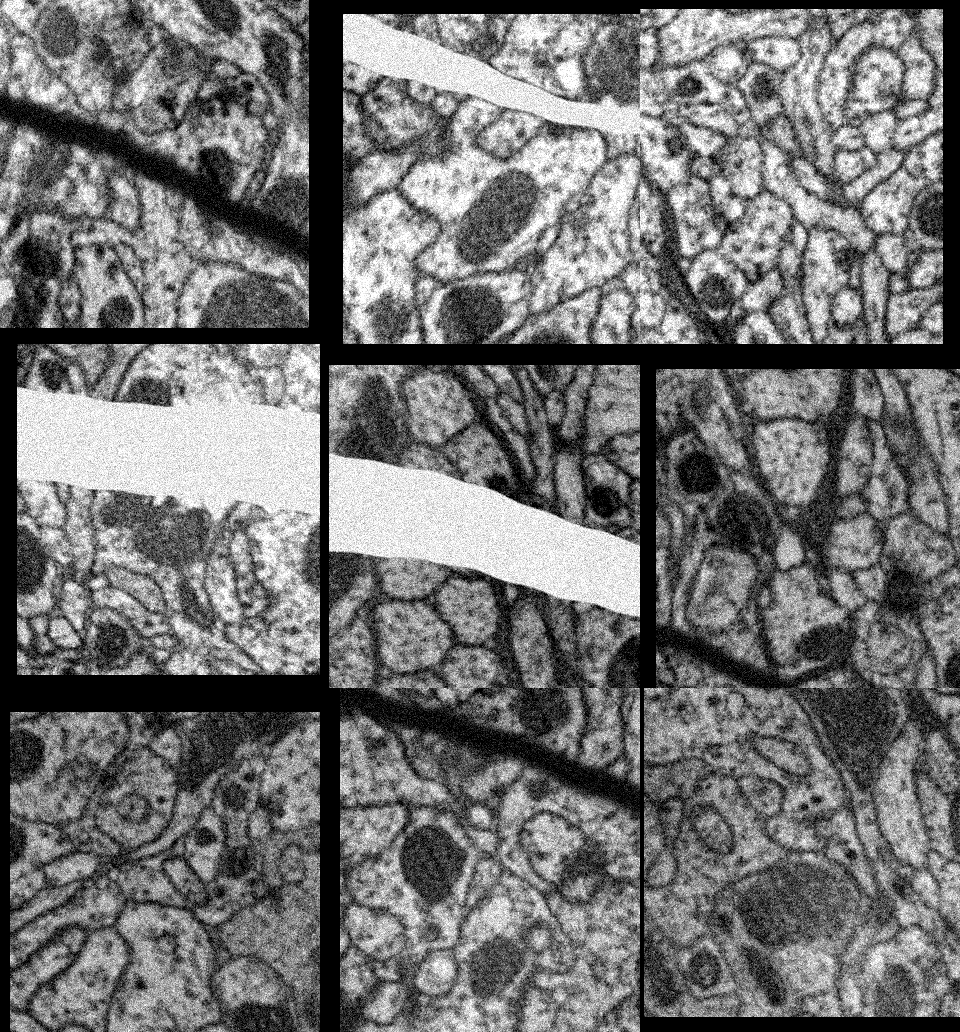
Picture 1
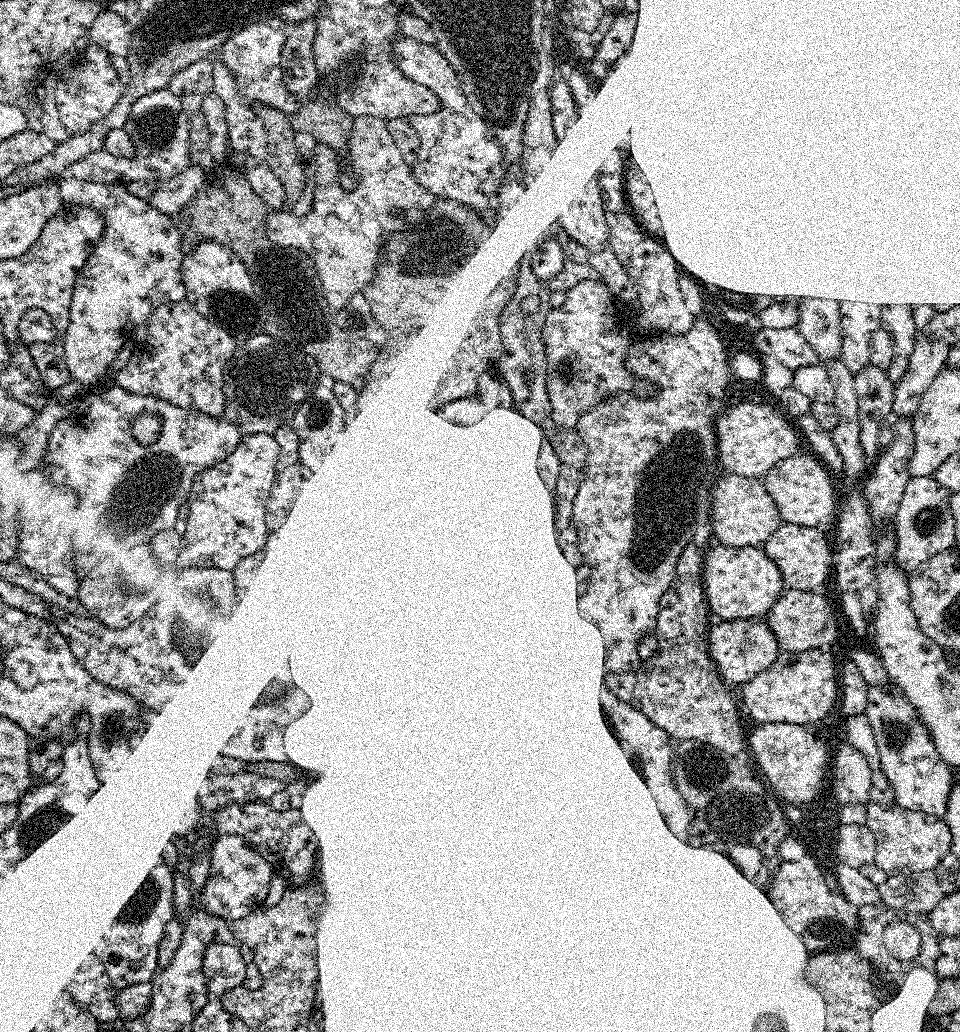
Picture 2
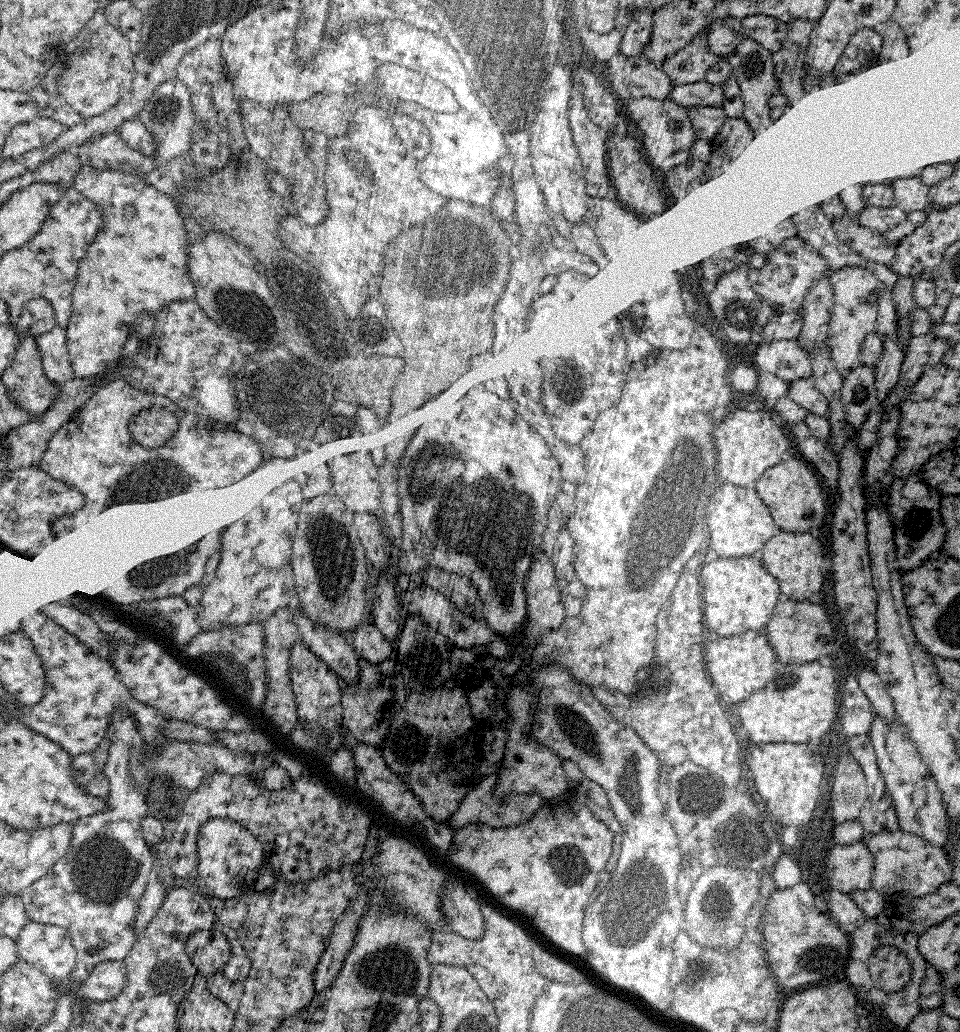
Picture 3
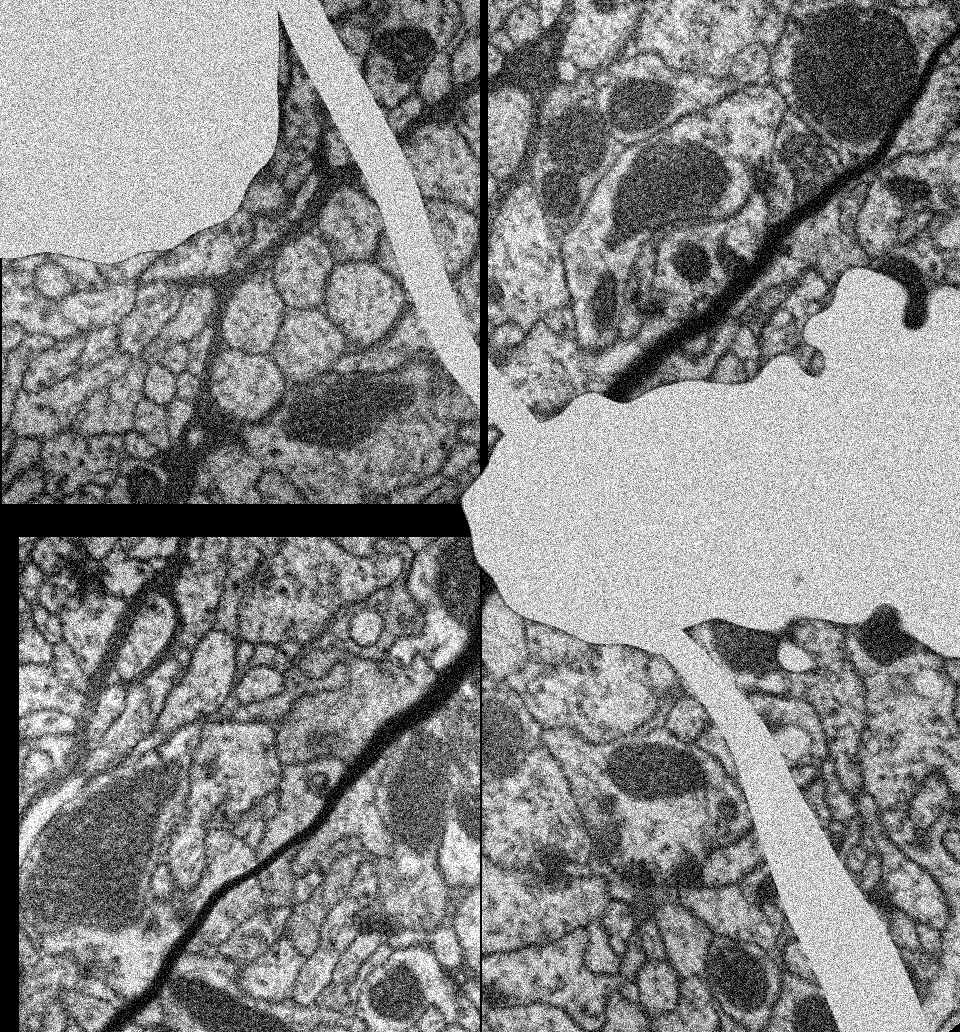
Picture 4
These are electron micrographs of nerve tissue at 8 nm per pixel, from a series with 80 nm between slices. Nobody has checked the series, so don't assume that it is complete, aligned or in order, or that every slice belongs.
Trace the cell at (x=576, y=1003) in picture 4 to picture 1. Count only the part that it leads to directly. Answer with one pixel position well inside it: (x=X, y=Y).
(x=83, y=993)

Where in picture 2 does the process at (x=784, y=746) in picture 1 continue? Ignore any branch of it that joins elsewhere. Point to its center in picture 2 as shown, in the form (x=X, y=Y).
(x=362, y=15)

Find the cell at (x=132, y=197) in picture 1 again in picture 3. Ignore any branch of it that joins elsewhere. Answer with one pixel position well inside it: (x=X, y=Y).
(x=465, y=915)

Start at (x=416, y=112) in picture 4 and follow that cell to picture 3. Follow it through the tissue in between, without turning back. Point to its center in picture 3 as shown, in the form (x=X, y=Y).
(x=857, y=715)

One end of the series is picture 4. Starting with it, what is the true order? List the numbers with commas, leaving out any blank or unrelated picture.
4, 2, 3, 1

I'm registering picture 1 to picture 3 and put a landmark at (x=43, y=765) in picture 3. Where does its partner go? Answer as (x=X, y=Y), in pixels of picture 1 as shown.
(x=370, y=751)

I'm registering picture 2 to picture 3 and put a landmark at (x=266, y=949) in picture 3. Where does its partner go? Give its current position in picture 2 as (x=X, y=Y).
(x=279, y=959)

